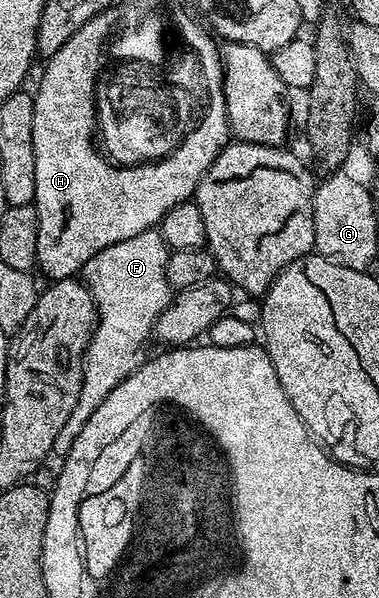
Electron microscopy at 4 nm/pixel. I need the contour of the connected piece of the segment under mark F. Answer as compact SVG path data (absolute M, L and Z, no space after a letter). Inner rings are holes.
M159 229L142 230L133 238L121 238L105 250L99 250L89 262L82 267L82 278L89 290L92 291L92 299L96 301L98 321L92 332L92 341L88 343L88 349L84 351L84 383L78 404L74 412L66 420L62 432L58 432L55 453L64 456L71 447L72 441L82 426L90 420L90 416L102 404L107 394L111 394L114 387L123 382L137 366L142 358L136 353L144 346L148 334L153 333L156 325L156 317L166 309L170 301L170 287L168 285L168 255L169 247L164 245L164 237Z

